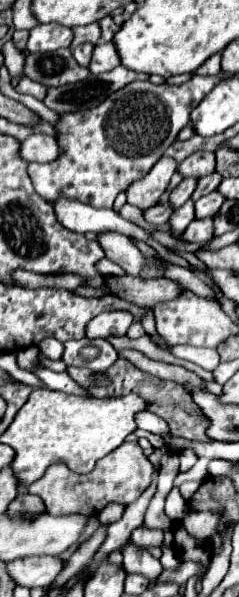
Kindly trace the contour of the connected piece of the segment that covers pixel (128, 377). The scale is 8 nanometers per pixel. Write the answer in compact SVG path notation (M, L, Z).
M118 358L104 372L104 374L108 374L112 378L112 386L108 386L108 388L94 388L92 386L92 380L90 380L90 374L92 374L90 370L84 370L84 368L68 368L68 374L76 382L80 382L80 386L84 386L86 390L90 390L98 398L116 398L116 396L122 396L124 392L140 394L148 402L148 410L154 412L156 416L160 416L162 420L166 420L166 424L170 426L170 434L172 436L186 438L186 440L192 440L192 442L212 442L212 438L206 434L206 428L208 428L210 420L202 414L202 410L198 408L198 404L194 404L192 396L182 386L176 386L174 382L166 382L166 380L160 380L160 378L148 374L148 372L142 372L130 360Z

